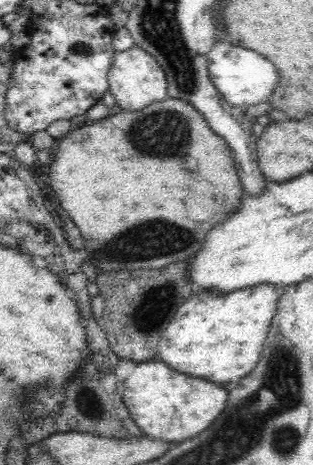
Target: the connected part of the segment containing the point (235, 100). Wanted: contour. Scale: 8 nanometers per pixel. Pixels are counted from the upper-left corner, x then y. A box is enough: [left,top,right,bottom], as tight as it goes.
[208,42,278,107]

